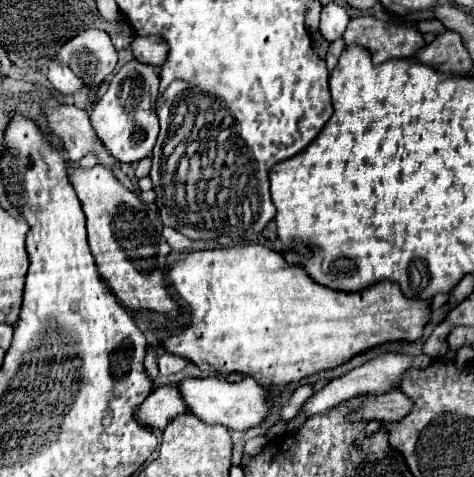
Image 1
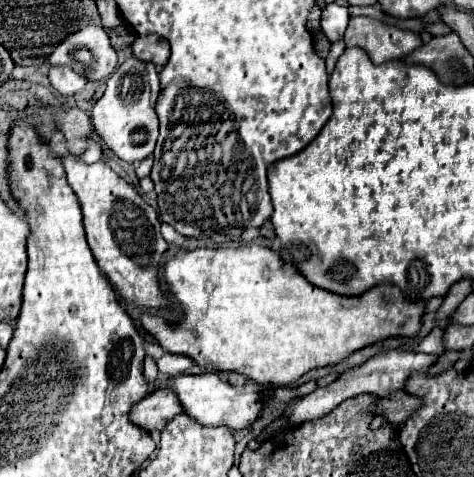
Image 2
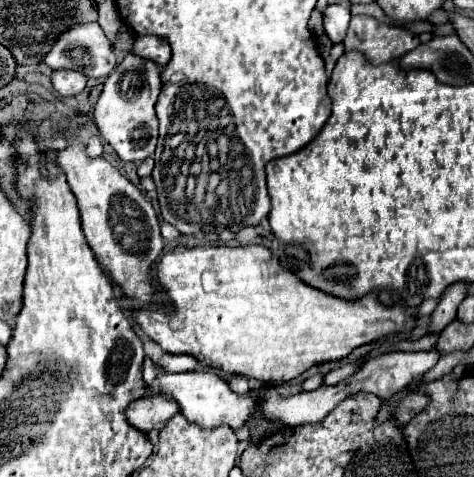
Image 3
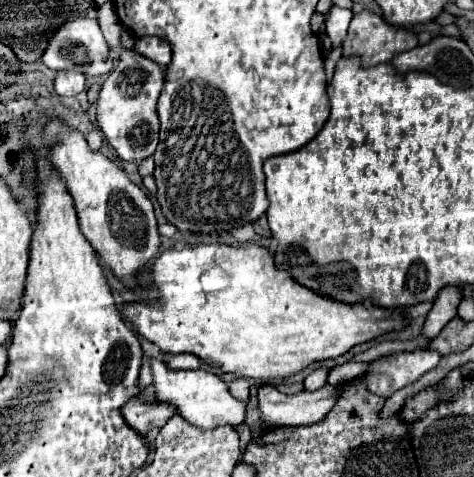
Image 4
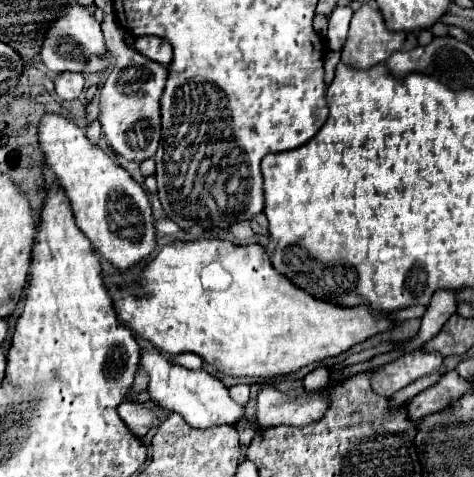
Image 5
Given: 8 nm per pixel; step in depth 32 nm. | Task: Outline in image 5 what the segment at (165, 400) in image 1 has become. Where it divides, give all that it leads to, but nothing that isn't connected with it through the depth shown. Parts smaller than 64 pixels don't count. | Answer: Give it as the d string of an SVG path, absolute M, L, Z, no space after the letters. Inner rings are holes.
M122 402L118 406L118 416L122 422L130 428L130 432L138 438L142 438L152 426L158 426L164 418L168 418L168 412L164 410L148 410L138 402Z

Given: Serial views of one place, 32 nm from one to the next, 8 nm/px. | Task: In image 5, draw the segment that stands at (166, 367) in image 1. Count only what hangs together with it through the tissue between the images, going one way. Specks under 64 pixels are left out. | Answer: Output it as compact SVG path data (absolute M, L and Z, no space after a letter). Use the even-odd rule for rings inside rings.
M180 354L180 356L172 356L172 360L176 362L176 364L182 364L184 368L192 368L192 370L198 370L198 368L202 368L202 364L204 364L204 360L200 358L200 356L196 356L196 354Z

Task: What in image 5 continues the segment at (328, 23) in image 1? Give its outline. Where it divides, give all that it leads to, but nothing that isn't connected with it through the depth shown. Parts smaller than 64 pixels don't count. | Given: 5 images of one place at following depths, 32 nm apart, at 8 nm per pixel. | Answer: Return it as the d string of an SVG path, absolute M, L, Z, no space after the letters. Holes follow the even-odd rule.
M340 6L328 16L328 48L330 50L342 50L348 38L350 18L352 18L352 10L340 8Z

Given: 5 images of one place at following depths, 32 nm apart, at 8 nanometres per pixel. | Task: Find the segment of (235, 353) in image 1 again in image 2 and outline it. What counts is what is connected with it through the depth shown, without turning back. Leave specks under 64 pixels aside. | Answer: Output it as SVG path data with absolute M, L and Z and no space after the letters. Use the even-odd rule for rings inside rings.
M250 244L250 246L240 246L240 248L196 248L196 250L178 250L174 256L170 256L164 266L162 266L162 280L166 282L166 286L170 288L172 296L176 302L180 302L182 308L182 316L176 322L168 322L166 318L162 318L160 314L142 314L140 316L140 324L144 328L144 332L148 332L162 348L164 352L170 354L184 354L196 360L198 366L204 368L204 372L214 372L214 370L222 370L222 372L238 372L244 374L246 378L252 378L258 384L264 386L286 386L294 380L298 380L302 374L306 374L312 368L322 368L328 364L338 364L344 358L348 358L354 350L364 348L368 344L374 344L382 338L388 336L414 336L420 328L420 318L422 318L422 304L412 304L408 302L396 286L376 286L372 290L368 290L362 296L356 298L346 298L346 296L336 296L332 292L326 292L322 288L312 286L296 268L292 268L290 264L282 264L280 256L276 252L272 252L266 246L258 246L258 244Z

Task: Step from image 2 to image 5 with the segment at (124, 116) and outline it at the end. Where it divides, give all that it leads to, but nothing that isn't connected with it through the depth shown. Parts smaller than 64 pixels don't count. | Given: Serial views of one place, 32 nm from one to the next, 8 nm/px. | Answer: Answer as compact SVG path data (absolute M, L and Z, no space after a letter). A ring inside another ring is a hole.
M106 6L104 14L106 18L102 22L102 32L104 32L106 48L112 54L114 66L100 92L102 132L108 140L108 146L116 154L124 156L126 160L142 162L146 158L152 158L160 144L160 128L162 128L160 96L164 92L168 68L148 60L146 56L124 44L124 30L120 28L120 24L116 24L112 6Z

